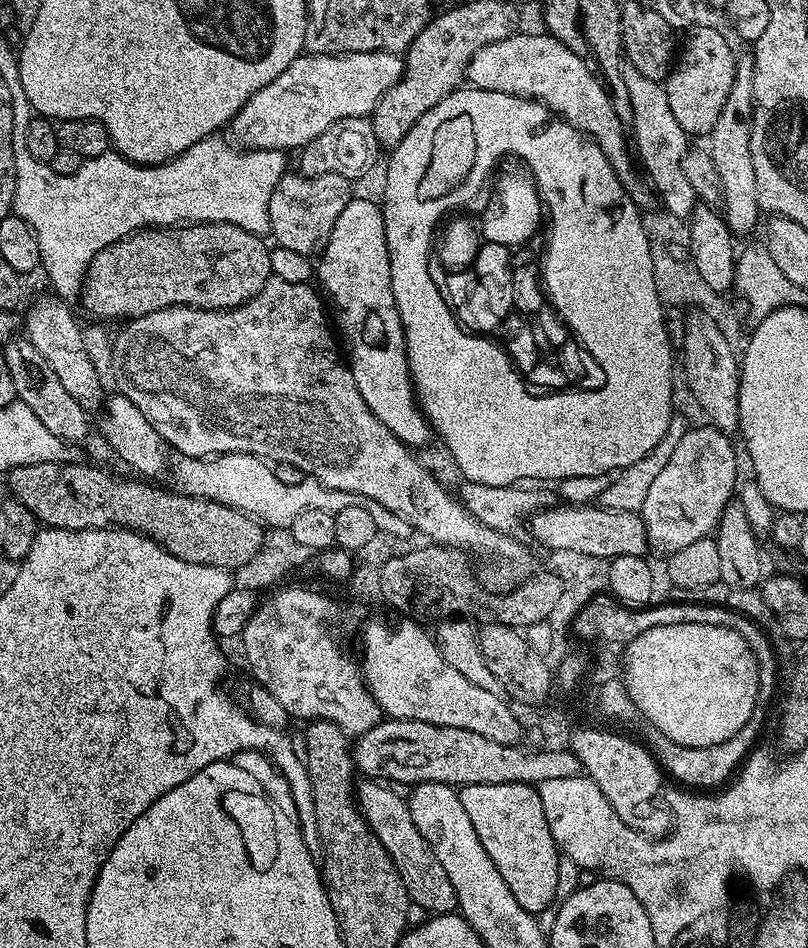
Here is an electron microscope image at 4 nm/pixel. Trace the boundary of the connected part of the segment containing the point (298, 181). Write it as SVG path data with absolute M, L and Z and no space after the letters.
M285 174L277 180L270 194L270 226L267 231L279 247L309 258L319 257L326 242L330 242L330 230L334 230L338 214L346 210L346 202L354 199L352 184L353 181L342 174Z

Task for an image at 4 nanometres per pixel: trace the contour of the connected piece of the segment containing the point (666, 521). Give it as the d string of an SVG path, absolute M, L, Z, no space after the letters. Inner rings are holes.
M701 423L701 428L689 427L682 434L682 442L674 446L674 454L670 454L670 462L658 474L658 479L650 486L646 493L646 502L641 506L639 513L644 517L646 534L649 545L653 549L671 554L682 550L682 546L690 546L690 542L698 542L698 538L712 536L717 524L722 518L723 510L734 499L738 488L736 480L736 448L732 445L733 437L727 432L720 432L711 424Z

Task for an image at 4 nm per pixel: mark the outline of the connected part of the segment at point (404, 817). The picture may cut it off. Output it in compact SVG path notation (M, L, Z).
M364 778L355 785L354 795L370 830L374 830L386 854L390 854L398 870L398 878L402 878L402 886L406 886L409 901L415 907L417 904L418 907L425 908L425 913L428 914L455 913L457 906L454 886L450 886L450 878L446 878L442 862L434 858L434 850L430 850L426 838L422 838L418 826L414 826L414 818L410 818L407 799L395 791L399 792L395 787Z

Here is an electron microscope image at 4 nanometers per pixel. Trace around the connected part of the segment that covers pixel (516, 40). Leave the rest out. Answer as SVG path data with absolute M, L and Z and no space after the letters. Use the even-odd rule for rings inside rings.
M517 31L516 35L510 38L502 38L502 42L490 42L490 46L482 46L482 50L478 50L478 54L474 54L474 58L470 62L466 77L467 83L473 88L501 92L511 96L524 96L528 100L536 100L539 104L544 104L549 112L559 116L561 120L566 121L570 126L574 126L584 133L585 137L591 138L596 143L602 150L602 154L606 154L610 166L619 174L620 181L624 183L636 205L645 206L644 204L654 200L649 185L643 179L640 181L636 177L635 170L632 169L634 156L630 151L629 137L628 140L624 137L624 130L626 134L625 121L614 110L612 97L607 87L602 83L601 77L593 71L590 64L590 69L588 69L587 62L574 49L567 48L569 45L565 41L558 40L551 34L539 36L536 32L524 31Z

